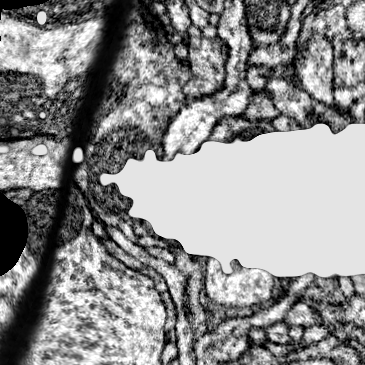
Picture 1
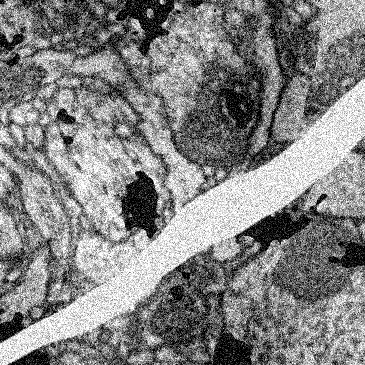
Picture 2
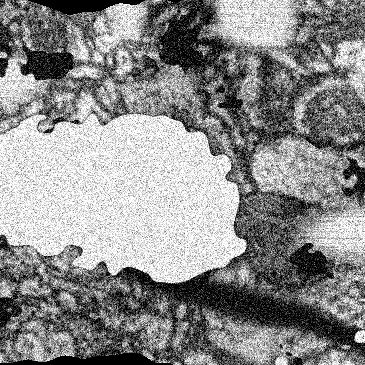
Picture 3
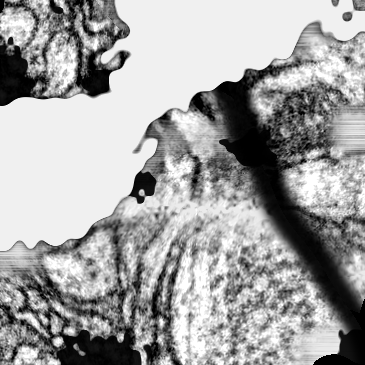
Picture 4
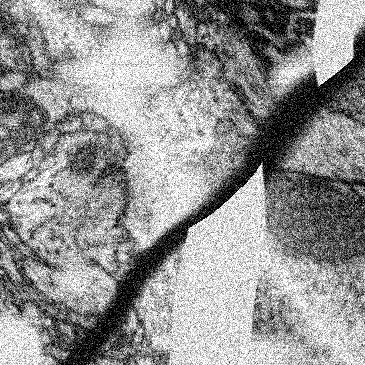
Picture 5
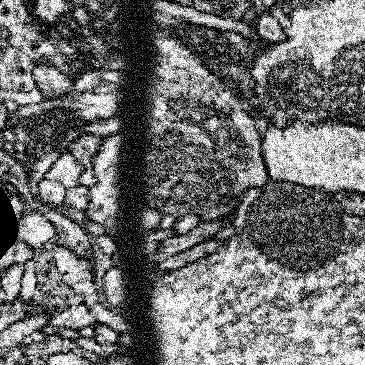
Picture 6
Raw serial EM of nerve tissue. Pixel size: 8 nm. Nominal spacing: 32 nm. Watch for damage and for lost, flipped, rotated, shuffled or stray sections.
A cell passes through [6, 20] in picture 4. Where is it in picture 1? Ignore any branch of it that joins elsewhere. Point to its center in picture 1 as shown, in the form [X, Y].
[361, 15]

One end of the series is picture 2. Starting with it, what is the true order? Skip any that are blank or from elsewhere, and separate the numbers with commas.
2, 5, 3, 6, 1, 4

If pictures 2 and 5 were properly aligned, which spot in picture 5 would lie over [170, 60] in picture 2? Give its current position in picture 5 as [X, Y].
[178, 118]

